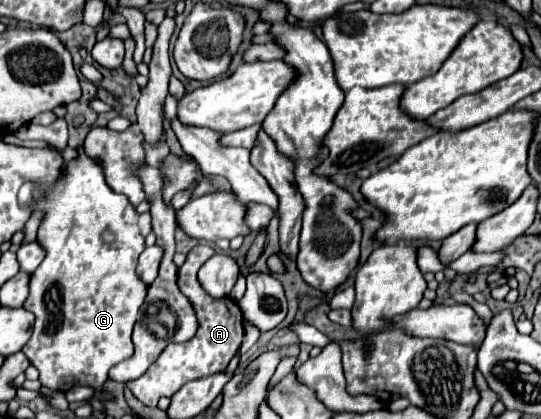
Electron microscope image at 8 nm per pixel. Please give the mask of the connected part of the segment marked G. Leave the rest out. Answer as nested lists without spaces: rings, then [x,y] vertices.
[[[83,148],[77,150],[79,158],[69,162],[67,176],[59,178],[55,190],[35,204],[35,210],[43,210],[45,218],[39,226],[37,240],[47,250],[45,260],[31,274],[29,298],[25,308],[35,314],[33,334],[23,346],[29,362],[39,370],[39,382],[47,388],[59,390],[63,386],[91,386],[99,390],[109,378],[107,372],[131,358],[133,342],[131,332],[139,318],[139,308],[147,296],[147,284],[137,276],[137,258],[145,250],[145,238],[139,232],[139,214],[123,198],[115,194],[103,178],[103,170],[97,162],[91,162],[83,154]]]

